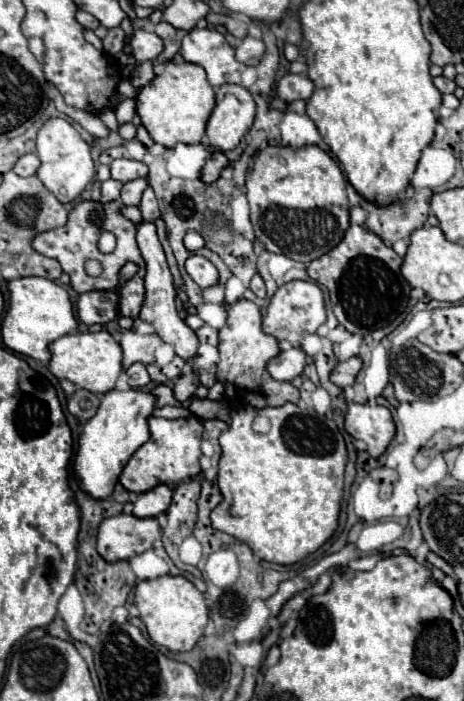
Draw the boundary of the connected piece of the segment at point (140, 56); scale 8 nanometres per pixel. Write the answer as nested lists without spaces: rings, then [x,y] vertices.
[[[135,30],[131,46],[139,64],[145,60],[155,60],[163,52],[163,40],[147,30]]]

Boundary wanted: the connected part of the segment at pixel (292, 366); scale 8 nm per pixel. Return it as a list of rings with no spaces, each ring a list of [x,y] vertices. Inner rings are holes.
[[[291,348],[287,352],[281,352],[277,358],[273,358],[267,364],[267,370],[275,380],[291,382],[295,376],[303,374],[305,364],[307,364],[307,354],[301,348]]]

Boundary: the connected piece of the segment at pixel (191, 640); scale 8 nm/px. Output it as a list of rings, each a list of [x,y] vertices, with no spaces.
[[[165,574],[155,580],[141,580],[135,588],[135,606],[139,608],[139,618],[147,626],[149,638],[171,652],[191,650],[203,636],[209,620],[203,592],[199,592],[185,576]]]

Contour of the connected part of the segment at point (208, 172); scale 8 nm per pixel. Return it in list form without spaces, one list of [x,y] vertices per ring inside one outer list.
[[[215,150],[215,152],[213,152],[213,156],[207,160],[207,164],[205,164],[205,168],[203,168],[201,180],[203,180],[203,182],[215,182],[215,180],[219,178],[221,170],[223,170],[223,168],[227,168],[227,166],[229,166],[227,156],[225,156],[223,152]]]

